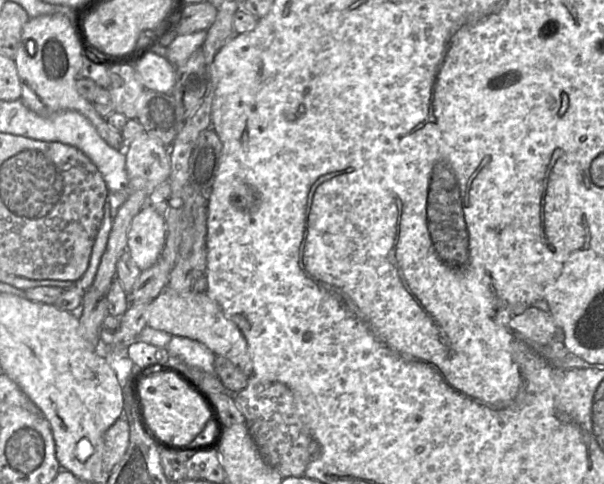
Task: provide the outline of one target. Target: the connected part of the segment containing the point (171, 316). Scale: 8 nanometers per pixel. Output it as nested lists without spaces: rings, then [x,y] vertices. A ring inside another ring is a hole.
[[[165,287],[149,303],[146,325],[171,336],[181,336],[201,342],[215,356],[220,355],[229,359],[247,377],[253,375],[253,363],[245,337],[236,324],[224,315],[217,302],[210,298],[206,292],[179,293]]]

